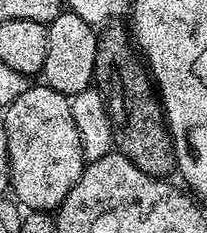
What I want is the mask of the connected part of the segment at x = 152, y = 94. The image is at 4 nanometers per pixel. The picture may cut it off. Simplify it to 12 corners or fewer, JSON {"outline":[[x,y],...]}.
{"outline":[[100,31],[93,69],[113,145],[168,179],[177,161],[158,91],[130,31]]}

